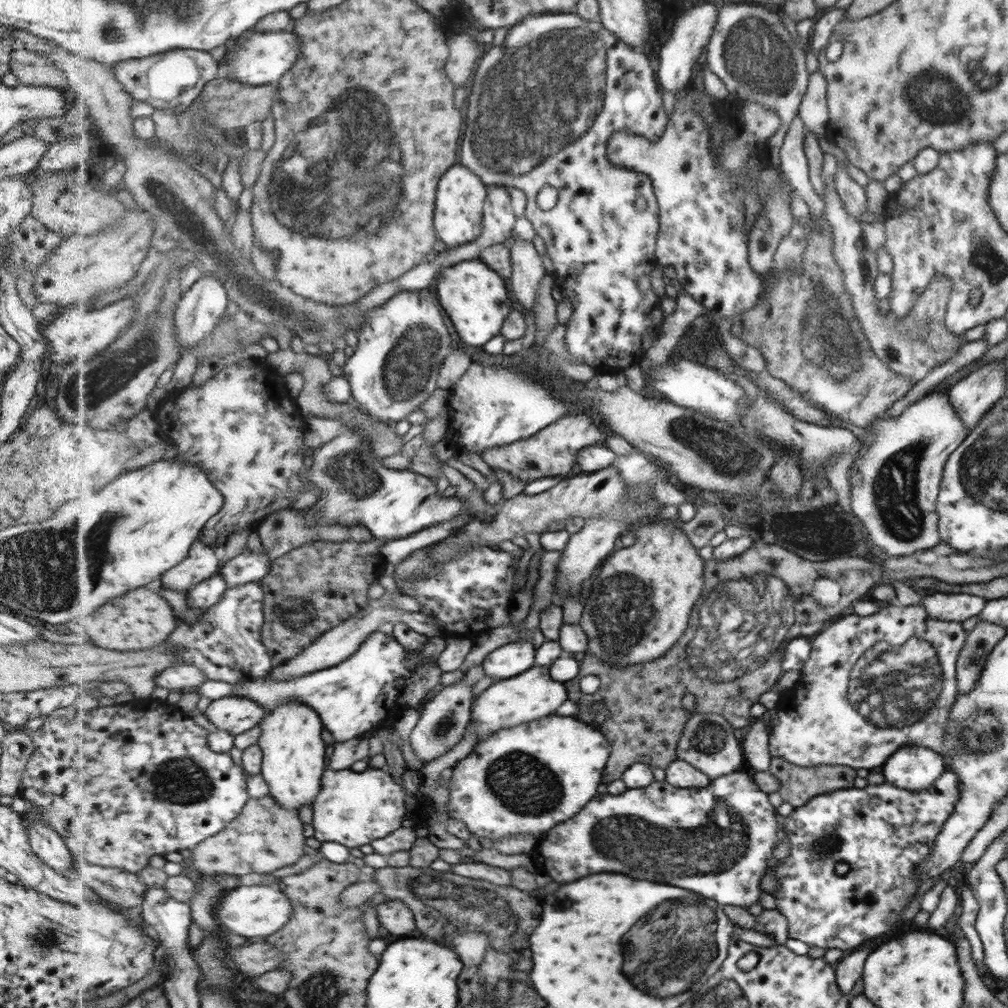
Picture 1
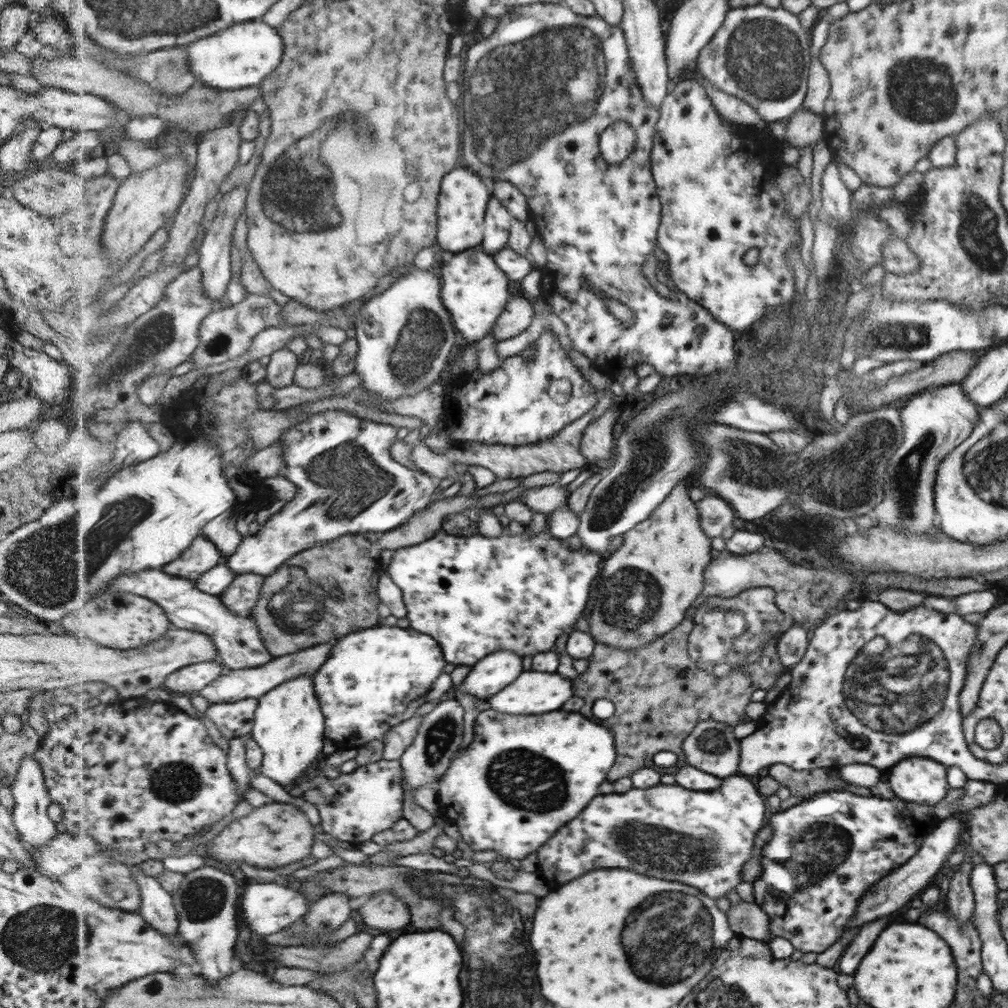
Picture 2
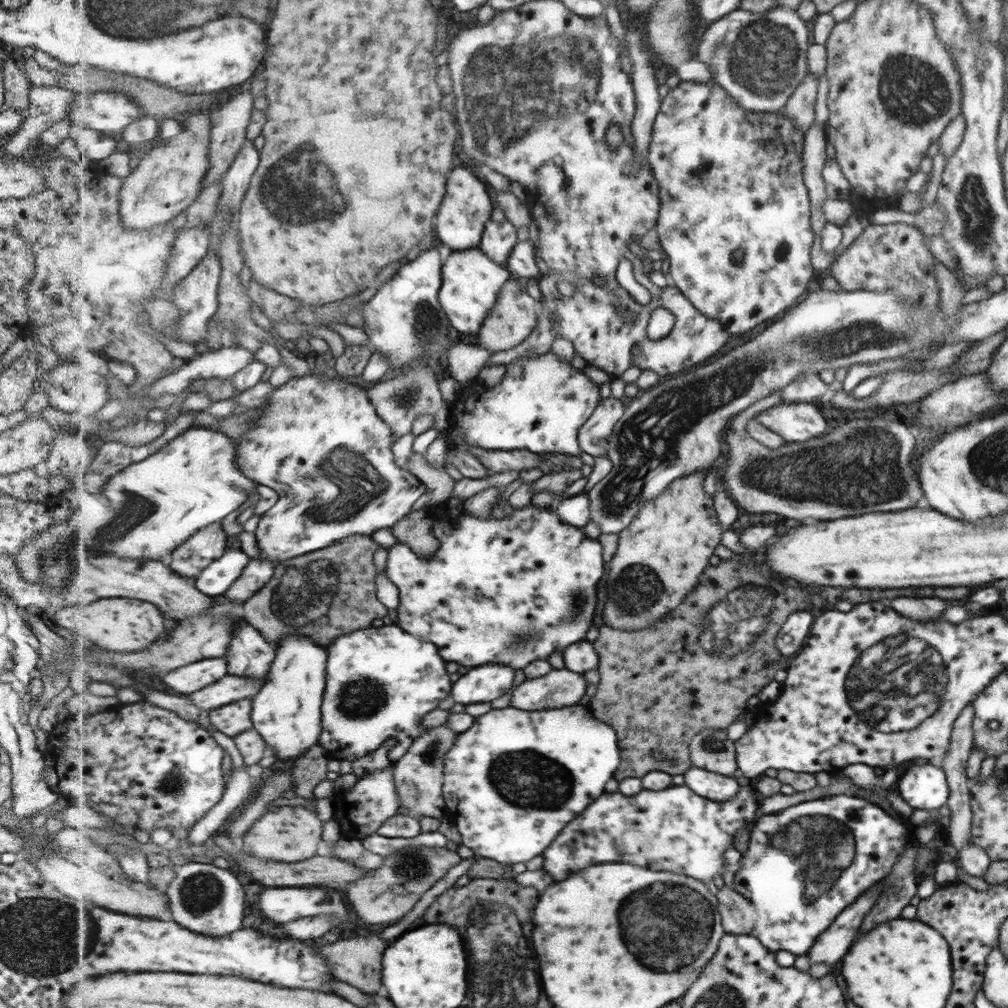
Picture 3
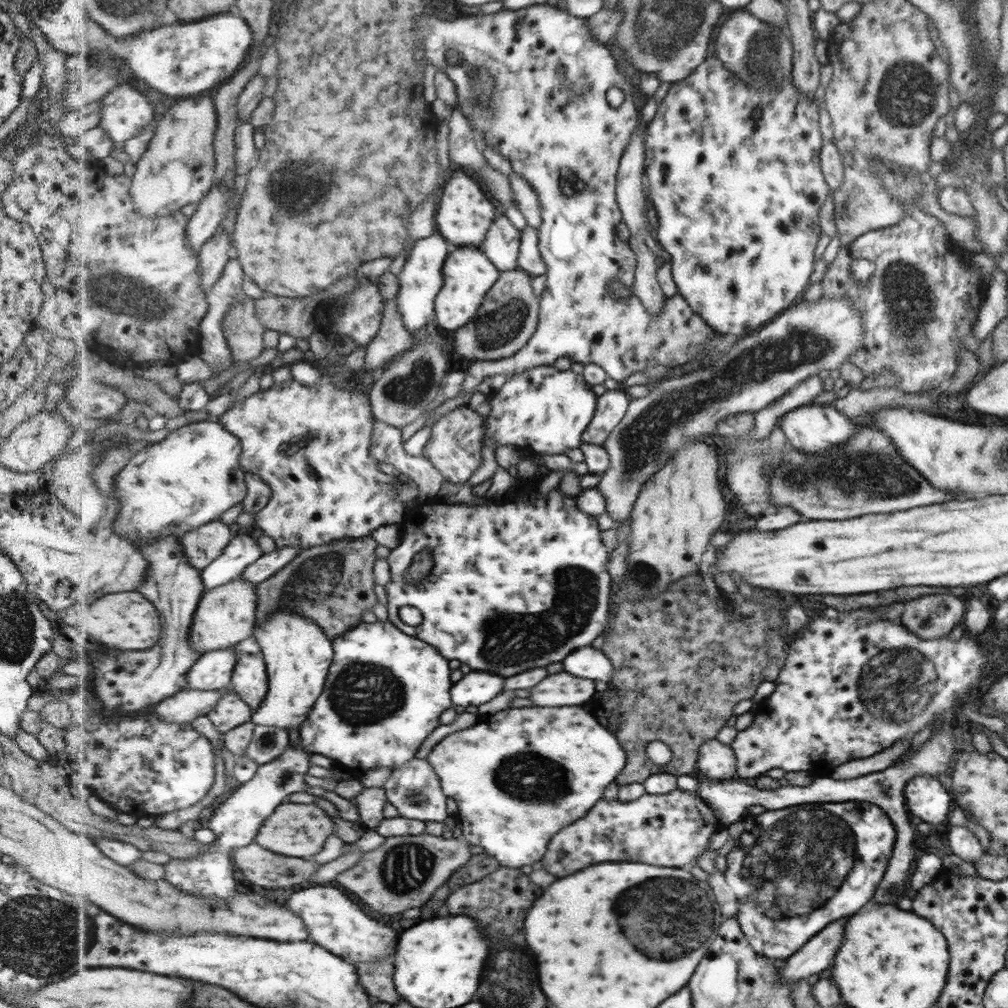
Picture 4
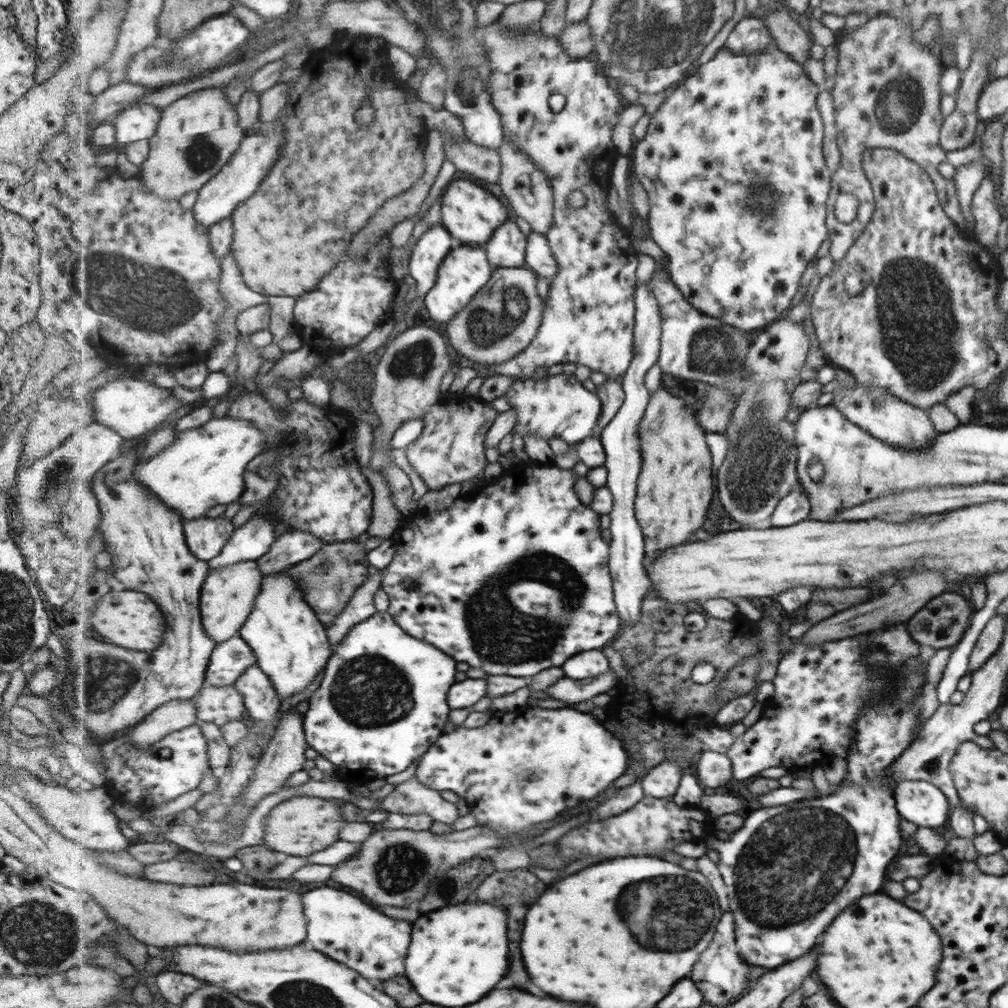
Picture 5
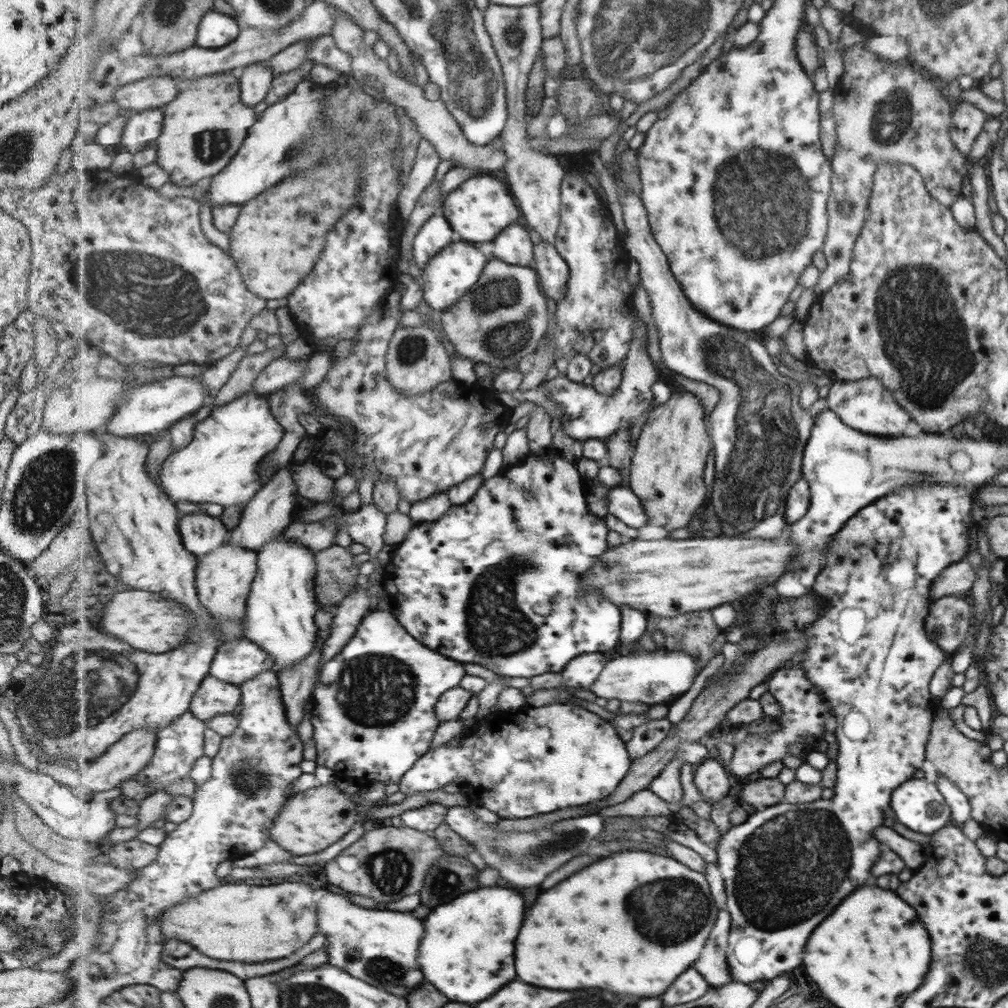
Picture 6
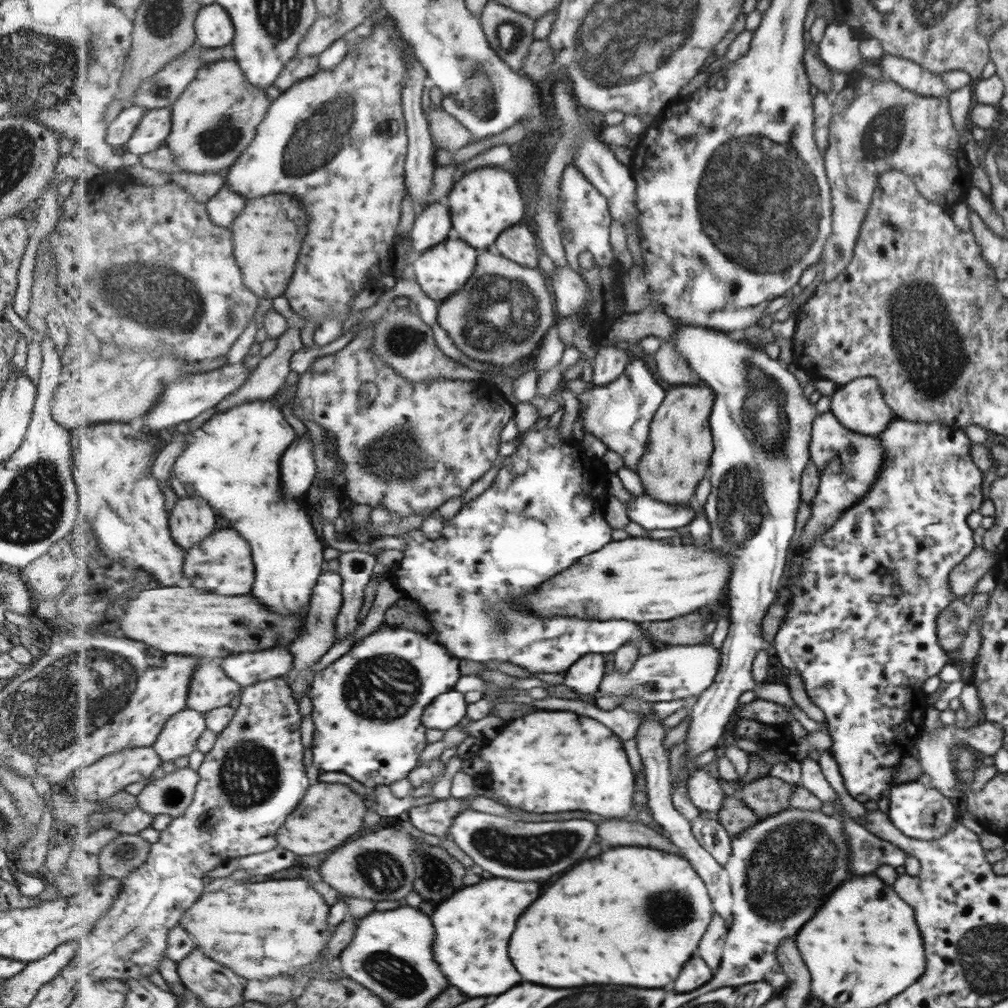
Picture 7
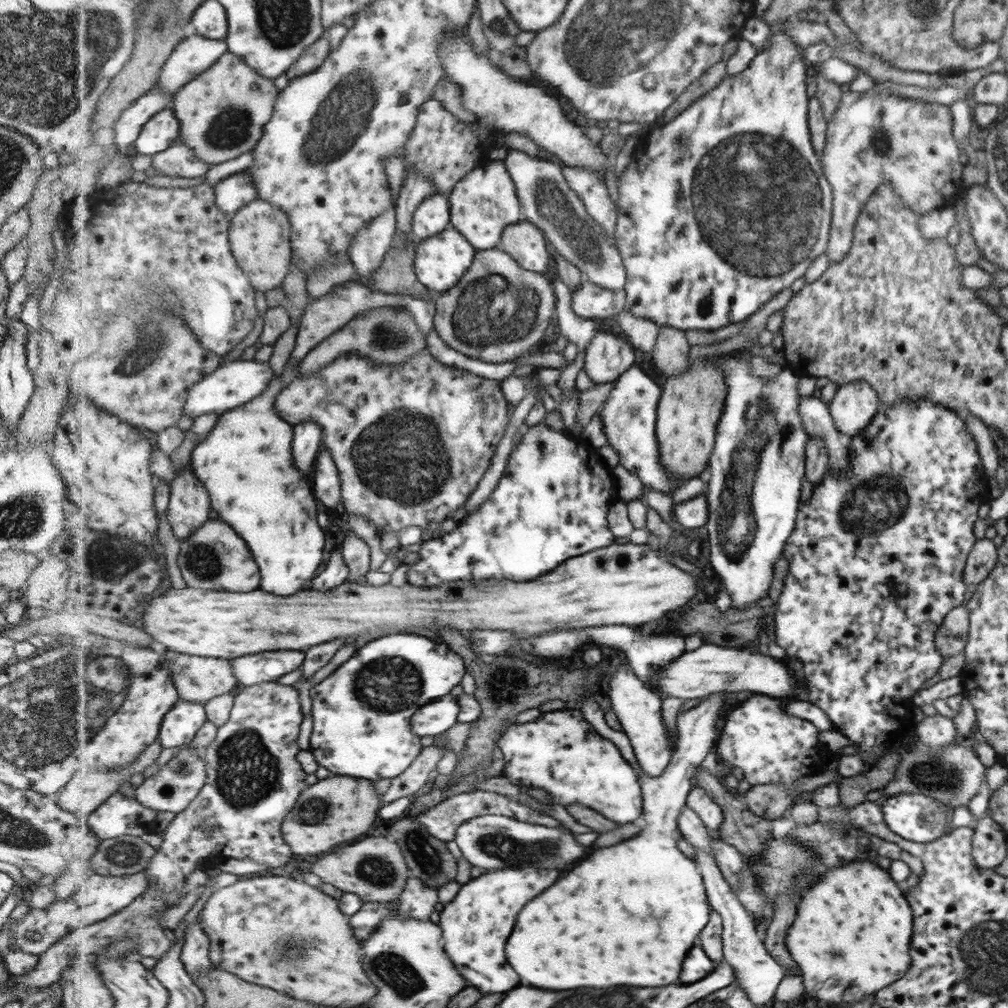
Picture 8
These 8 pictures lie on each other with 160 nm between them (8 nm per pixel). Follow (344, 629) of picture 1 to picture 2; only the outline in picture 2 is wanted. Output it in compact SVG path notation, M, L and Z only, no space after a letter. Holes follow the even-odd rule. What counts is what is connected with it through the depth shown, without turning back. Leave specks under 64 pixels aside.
M336 640L318 644L311 648L300 650L293 654L286 654L282 657L275 657L272 661L260 667L250 669L230 670L214 680L209 686L199 691L209 704L234 703L247 698L260 699L264 694L273 690L285 681L294 679L305 673L315 673L323 666L323 663L329 658Z

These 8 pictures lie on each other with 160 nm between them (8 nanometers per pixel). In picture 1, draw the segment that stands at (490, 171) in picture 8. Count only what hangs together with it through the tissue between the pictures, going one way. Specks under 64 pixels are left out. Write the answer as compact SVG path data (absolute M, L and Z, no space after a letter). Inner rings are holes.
M453 166L449 174L441 180L439 192L437 192L437 214L434 225L437 227L439 238L445 240L449 246L464 245L473 242L483 234L484 230L484 204L488 200L487 184L469 167Z

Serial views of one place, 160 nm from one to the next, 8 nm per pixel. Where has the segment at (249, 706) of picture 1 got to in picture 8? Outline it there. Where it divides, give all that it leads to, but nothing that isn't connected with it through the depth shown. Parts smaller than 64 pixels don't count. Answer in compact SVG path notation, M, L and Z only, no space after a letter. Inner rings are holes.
M167 651L180 698L206 704L209 699L231 692L238 678L229 659L198 657Z

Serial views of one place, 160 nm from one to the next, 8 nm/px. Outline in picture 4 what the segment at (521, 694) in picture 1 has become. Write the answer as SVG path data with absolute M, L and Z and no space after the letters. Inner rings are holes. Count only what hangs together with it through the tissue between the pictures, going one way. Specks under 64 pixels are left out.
M561 672L537 684L531 700L535 706L584 706L585 702L592 702L595 692L594 680L583 680L569 672Z

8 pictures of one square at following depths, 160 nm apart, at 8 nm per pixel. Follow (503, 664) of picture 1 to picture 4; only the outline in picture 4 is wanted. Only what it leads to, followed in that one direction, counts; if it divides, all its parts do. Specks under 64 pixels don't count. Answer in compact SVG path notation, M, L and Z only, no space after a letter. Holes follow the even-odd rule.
M471 672L453 686L453 702L459 706L481 706L503 690L505 678L489 672Z

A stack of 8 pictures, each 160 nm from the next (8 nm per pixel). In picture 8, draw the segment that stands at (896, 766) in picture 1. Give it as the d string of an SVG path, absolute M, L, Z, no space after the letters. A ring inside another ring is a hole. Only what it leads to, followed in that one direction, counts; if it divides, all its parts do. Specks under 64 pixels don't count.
M896 794L878 803L891 832L911 842L935 841L949 820L947 806L930 794Z

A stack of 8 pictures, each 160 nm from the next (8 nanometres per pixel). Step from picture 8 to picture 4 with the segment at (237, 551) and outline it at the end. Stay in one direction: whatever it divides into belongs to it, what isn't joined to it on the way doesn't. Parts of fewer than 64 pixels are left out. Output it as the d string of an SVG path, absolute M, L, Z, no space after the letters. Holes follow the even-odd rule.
M243 576L223 586L205 590L192 624L193 648L205 654L221 649L231 649L249 637L253 637L257 625L258 605L257 585L245 580Z

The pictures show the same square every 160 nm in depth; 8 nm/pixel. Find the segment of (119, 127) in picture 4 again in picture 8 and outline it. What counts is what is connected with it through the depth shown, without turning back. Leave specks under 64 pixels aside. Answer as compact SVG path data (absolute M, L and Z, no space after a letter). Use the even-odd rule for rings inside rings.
M166 108L158 112L145 126L133 147L134 152L147 157L167 150L181 138L181 121L176 111Z

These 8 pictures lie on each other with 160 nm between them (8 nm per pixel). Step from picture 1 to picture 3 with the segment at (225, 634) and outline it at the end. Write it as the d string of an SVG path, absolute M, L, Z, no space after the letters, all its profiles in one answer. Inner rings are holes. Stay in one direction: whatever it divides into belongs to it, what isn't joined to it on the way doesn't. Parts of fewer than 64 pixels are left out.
M251 558L250 564L245 567L243 574L225 595L243 605L272 580L278 563L277 560L266 561Z

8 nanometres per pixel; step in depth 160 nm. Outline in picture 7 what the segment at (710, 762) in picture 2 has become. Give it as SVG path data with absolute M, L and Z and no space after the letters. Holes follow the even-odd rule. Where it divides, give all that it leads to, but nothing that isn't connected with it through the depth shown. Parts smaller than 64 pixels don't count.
M699 767L689 779L687 789L690 799L701 812L719 813L724 808L727 795L721 788L720 778L713 778L706 767Z

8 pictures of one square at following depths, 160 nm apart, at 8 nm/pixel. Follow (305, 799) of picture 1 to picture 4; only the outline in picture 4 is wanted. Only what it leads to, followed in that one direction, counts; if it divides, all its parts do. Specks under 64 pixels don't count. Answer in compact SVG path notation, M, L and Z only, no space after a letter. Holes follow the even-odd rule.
M278 610L277 614L272 614L260 625L256 625L254 637L260 643L268 665L269 690L261 708L255 709L252 721L256 725L278 726L287 732L292 728L300 730L300 726L308 720L308 714L316 706L317 699L324 692L335 657L333 640L328 637L321 625L313 622L313 619L290 610Z

